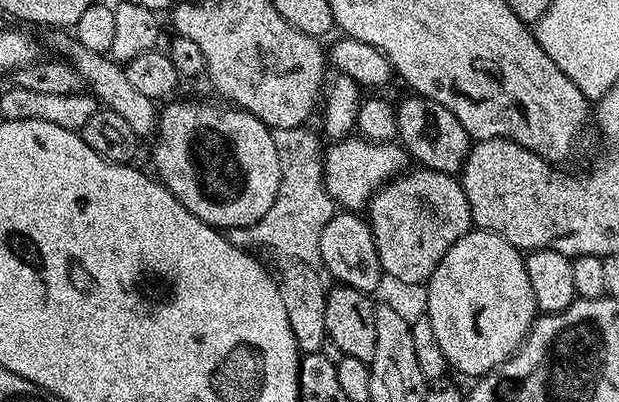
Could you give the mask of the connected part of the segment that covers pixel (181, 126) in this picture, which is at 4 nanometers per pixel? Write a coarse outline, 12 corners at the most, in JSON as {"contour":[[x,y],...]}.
{"contour":[[169,100],[152,165],[215,229],[262,219],[272,130],[245,109]]}

